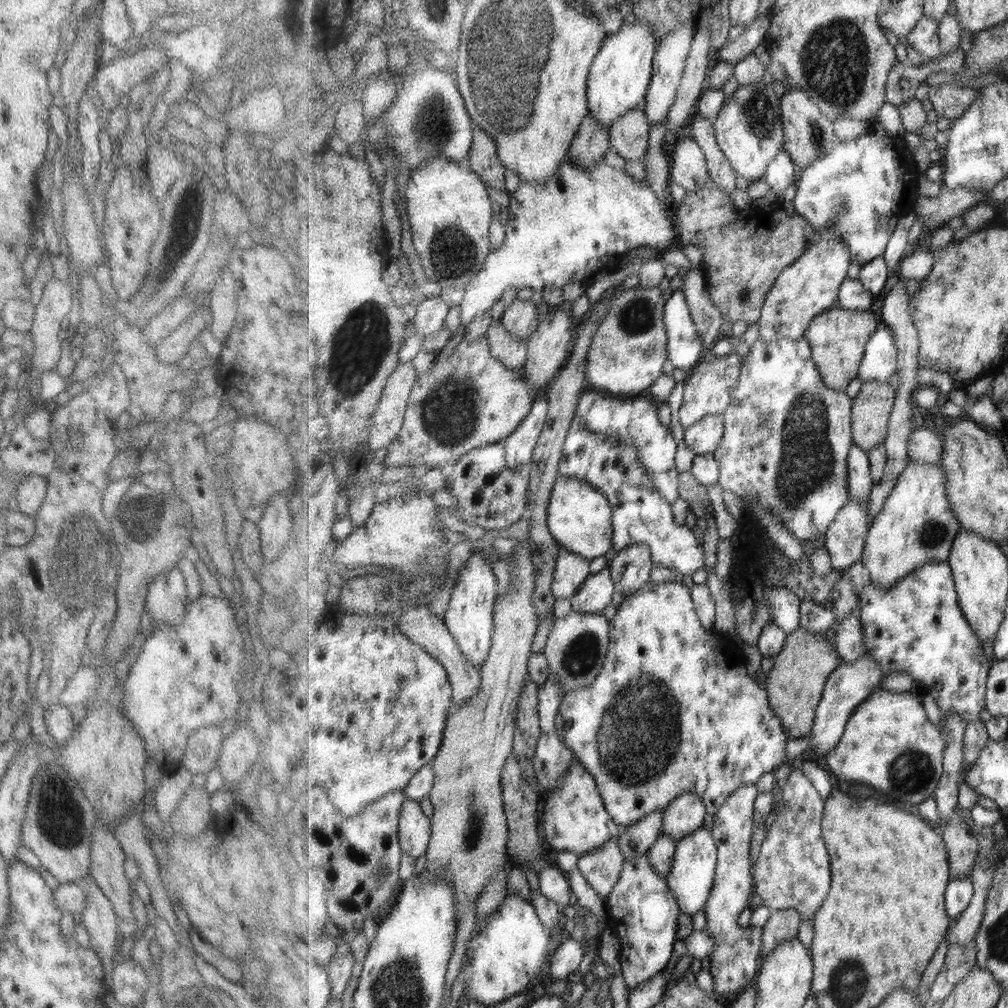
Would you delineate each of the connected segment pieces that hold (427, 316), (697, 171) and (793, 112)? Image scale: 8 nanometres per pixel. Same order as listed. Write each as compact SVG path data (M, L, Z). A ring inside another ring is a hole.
M439 296L422 298L417 304L417 314L410 324L410 332L414 332L412 335L422 340L439 332L445 327L451 308Z
M685 138L675 146L673 163L669 163L669 182L682 185L687 192L697 191L711 179L706 154L701 145Z
M791 88L781 97L781 112L784 125L784 148L801 170L816 160L827 156L837 143L833 133L833 120L828 117L800 88Z

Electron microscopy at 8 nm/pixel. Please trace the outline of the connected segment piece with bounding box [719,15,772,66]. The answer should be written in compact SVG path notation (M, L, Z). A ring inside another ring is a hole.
M769 15L757 17L755 22L746 26L737 38L730 40L721 49L719 59L730 62L733 66L744 61L752 52L755 52L757 46L765 45L771 25L772 19Z

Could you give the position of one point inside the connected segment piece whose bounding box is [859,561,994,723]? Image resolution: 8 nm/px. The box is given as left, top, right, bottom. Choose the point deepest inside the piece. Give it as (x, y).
(917, 626)

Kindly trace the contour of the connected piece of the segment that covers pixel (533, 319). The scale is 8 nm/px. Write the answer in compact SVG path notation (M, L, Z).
M515 299L505 308L501 318L503 327L517 340L528 340L537 331L543 316L537 314L537 305L530 300Z

